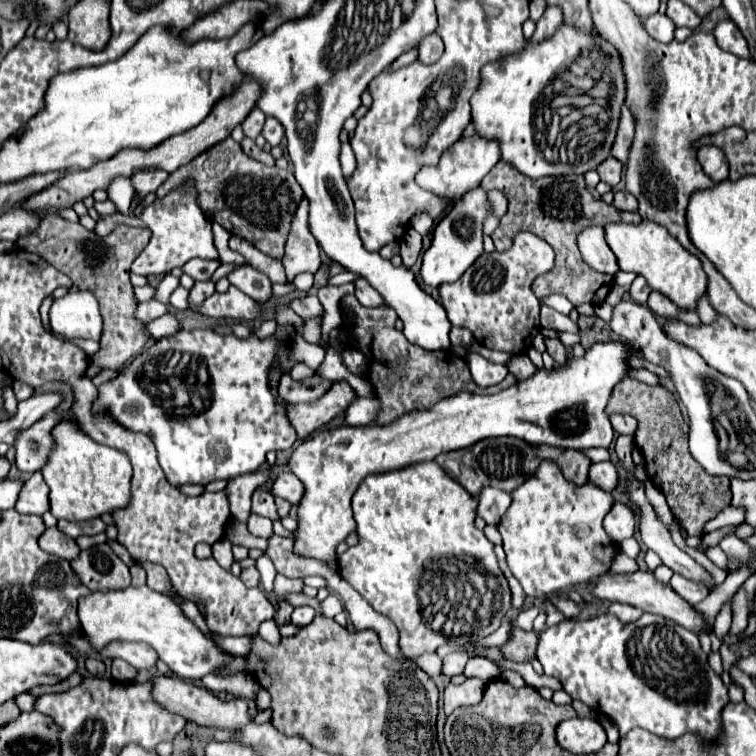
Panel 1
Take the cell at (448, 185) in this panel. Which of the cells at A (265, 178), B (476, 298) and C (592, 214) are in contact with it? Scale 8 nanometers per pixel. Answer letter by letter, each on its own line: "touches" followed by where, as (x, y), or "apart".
A: apart
B: apart
C: touches (489, 172)

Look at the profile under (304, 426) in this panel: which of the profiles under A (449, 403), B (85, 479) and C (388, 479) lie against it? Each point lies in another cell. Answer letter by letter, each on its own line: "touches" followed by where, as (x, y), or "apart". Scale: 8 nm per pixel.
A: touches (311, 434)
B: apart
C: apart

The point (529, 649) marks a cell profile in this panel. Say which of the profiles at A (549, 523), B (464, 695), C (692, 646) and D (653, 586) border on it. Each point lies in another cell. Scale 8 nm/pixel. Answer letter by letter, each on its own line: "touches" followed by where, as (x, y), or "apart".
A: apart
B: apart
C: touches (536, 645)
D: apart

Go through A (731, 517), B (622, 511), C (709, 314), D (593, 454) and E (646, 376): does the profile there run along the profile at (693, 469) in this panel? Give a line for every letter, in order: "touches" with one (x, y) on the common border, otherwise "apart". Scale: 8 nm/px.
A: touches (713, 518)
B: apart
C: apart
D: apart
E: touches (642, 381)

